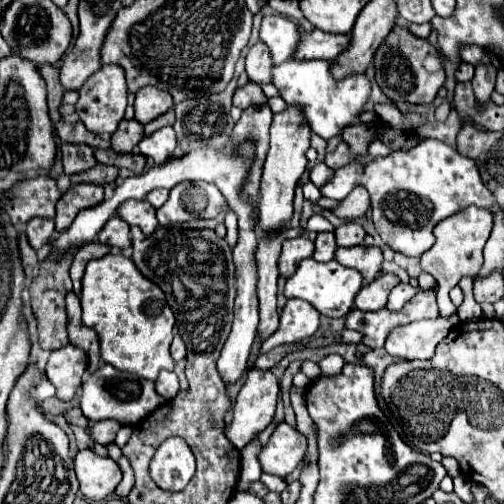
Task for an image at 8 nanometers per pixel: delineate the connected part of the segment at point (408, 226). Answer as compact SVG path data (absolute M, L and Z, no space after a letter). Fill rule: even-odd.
M432 139L420 141L420 145L410 151L394 151L388 157L378 157L366 165L366 169L362 169L358 163L340 167L330 183L320 187L320 193L342 201L358 183L362 183L370 193L372 219L382 241L390 249L410 257L420 257L434 245L432 229L442 219L468 205L484 209L494 205L494 195L482 183L476 163L460 155L450 145Z

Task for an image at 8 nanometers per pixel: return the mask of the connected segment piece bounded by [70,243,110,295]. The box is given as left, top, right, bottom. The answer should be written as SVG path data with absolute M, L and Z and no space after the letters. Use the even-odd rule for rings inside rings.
M86 243L86 245L82 245L78 249L78 253L74 255L72 267L70 267L70 277L72 277L72 283L74 283L74 293L76 295L80 293L82 275L84 275L86 263L92 261L92 259L100 259L100 257L104 257L108 253L110 253L110 247L108 245L102 245L102 243Z

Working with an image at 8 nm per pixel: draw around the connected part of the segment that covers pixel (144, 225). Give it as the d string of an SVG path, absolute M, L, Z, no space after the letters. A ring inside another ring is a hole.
M126 201L118 207L118 217L124 219L128 225L138 225L146 235L152 235L154 229L158 227L156 221L156 209L146 201Z

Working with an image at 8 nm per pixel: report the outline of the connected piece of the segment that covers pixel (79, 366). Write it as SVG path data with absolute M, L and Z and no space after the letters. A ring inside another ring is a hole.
M70 343L66 347L52 351L44 373L54 383L58 399L70 401L74 397L76 387L80 385L80 379L86 371L86 365L88 365L86 353Z

